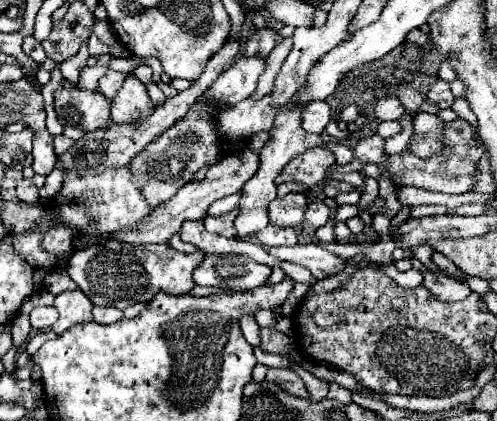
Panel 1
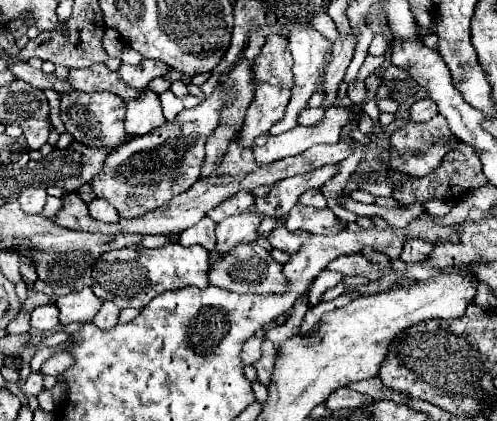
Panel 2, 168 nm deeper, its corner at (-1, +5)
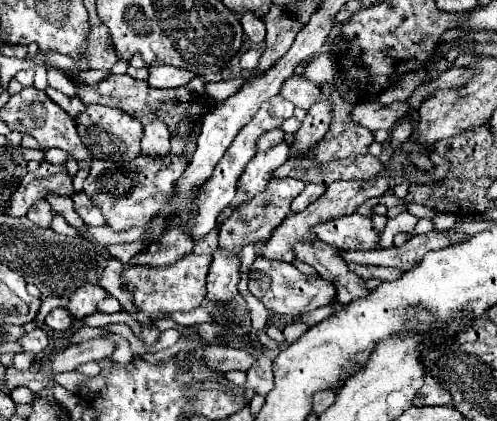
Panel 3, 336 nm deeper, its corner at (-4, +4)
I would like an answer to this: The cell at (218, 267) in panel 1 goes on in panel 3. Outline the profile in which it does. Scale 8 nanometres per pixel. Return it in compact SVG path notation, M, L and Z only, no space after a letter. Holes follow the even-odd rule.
M258 257L252 265L250 279L252 279L252 295L260 299L272 313L278 315L302 315L318 307L332 305L336 301L336 287L330 281L318 275L304 275L290 263L276 263Z

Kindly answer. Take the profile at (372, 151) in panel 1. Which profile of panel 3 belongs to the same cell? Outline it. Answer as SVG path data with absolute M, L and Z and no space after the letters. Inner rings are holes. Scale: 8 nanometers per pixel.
M270 179L268 187L262 193L248 199L248 203L240 205L230 215L230 219L220 227L218 249L228 251L230 255L238 255L244 245L256 243L256 241L266 241L268 235L272 235L272 231L276 229L276 223L280 223L280 219L284 219L284 215L290 213L290 203L302 189L304 189L304 183L298 179Z

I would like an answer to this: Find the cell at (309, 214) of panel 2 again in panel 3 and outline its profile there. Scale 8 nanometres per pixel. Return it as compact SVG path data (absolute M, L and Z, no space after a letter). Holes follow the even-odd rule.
M360 213L346 215L332 223L320 223L316 235L320 235L320 241L340 251L370 251L376 249L380 241L380 233L376 233L372 219Z

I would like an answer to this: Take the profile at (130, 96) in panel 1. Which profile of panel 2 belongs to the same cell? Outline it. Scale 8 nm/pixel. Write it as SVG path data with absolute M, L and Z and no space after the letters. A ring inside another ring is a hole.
M149 88L141 90L137 98L125 102L125 132L127 134L149 134L157 126L163 126L165 118L161 112L161 102Z

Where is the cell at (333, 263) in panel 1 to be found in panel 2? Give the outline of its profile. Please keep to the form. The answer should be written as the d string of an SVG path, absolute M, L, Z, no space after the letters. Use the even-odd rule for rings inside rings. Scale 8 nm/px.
M351 254L351 256L339 256L333 262L329 262L327 270L335 270L341 274L353 274L353 276L365 276L369 280L377 280L379 272L371 266L371 262L363 254Z

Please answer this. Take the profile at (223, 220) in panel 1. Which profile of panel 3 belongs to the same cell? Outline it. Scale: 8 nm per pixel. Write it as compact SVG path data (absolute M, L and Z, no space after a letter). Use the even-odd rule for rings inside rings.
M278 143L278 145L270 147L268 151L258 151L252 157L252 161L248 163L246 171L242 173L238 187L242 191L246 191L248 197L264 191L264 187L272 179L272 171L288 159L288 151L290 151L288 143Z

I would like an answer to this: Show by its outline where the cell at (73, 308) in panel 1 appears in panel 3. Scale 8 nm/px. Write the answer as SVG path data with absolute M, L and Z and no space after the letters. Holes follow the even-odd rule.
M86 283L86 285L78 287L74 291L74 295L70 297L68 311L74 315L74 319L82 321L82 317L96 313L96 305L106 297L110 297L110 295L104 287L100 287L96 283Z

